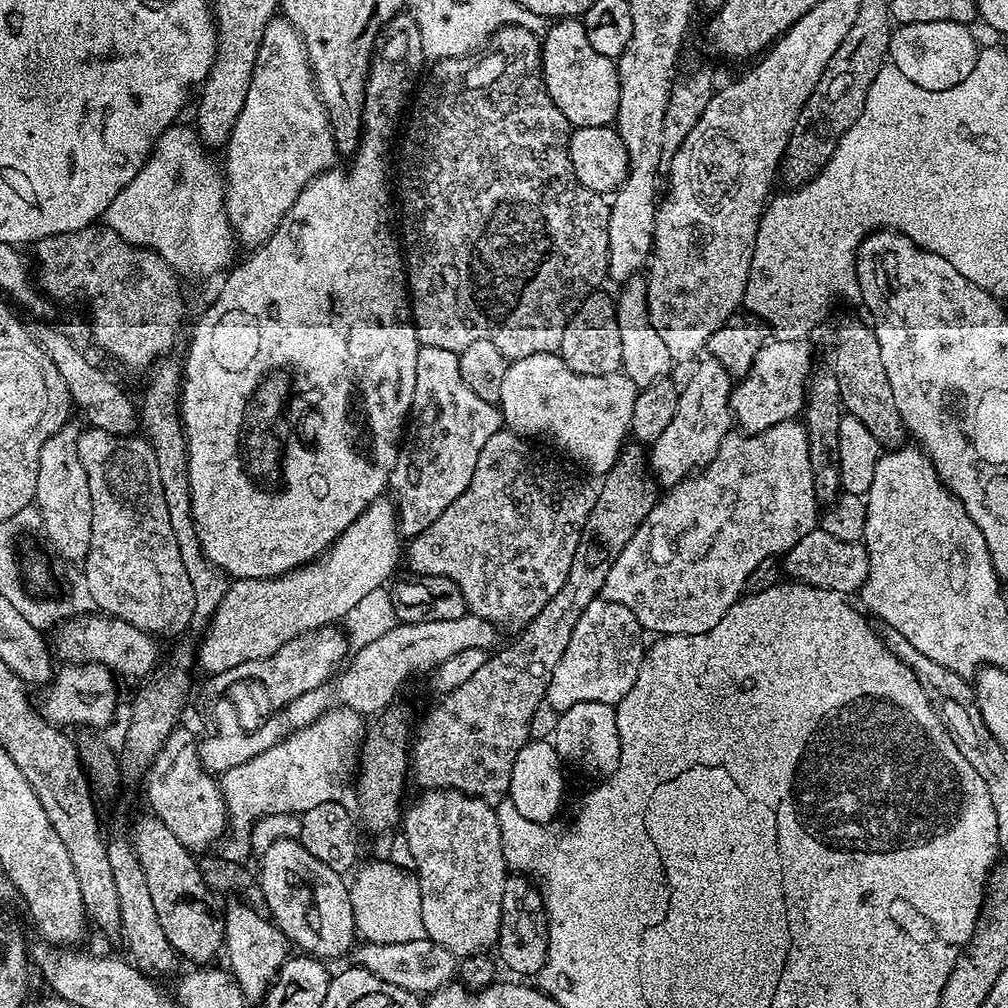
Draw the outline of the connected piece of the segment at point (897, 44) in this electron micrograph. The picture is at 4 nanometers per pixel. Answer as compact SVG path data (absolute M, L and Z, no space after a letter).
M934 21L934 22L918 22L897 25L892 32L890 46L888 47L889 61L898 66L902 74L909 78L910 82L914 82L916 86L921 86L924 90L934 90L941 92L942 90L952 89L956 85L960 85L962 81L973 73L974 66L977 64L979 56L979 43L970 32L971 27L966 24L957 23L955 21Z

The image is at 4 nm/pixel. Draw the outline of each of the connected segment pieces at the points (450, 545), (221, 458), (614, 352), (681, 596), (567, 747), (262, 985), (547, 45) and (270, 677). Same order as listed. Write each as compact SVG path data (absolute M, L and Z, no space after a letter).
M501 430L490 434L486 446L482 446L482 454L478 454L478 466L474 466L474 478L470 478L470 486L466 486L466 490L462 490L462 494L458 494L458 498L454 498L454 502L450 502L450 506L446 506L446 510L438 514L438 519L430 522L426 530L422 530L422 534L411 537L406 544L406 564L408 560L409 566L416 571L413 573L417 577L450 578L450 582L454 582L454 586L462 590L462 598L466 602L469 613L501 629L508 628L511 624L517 624L517 626L528 624L540 613L542 606L546 606L546 602L550 602L550 598L554 598L554 594L562 590L562 582L566 582L566 574L570 574L570 562L574 562L574 550L578 550L580 535L596 505L597 489L593 485L591 488L586 481L571 476L566 469L559 468L554 461L547 460L538 449L531 448L528 444L531 443L525 437L518 436L511 430Z
M397 15L390 28L393 32L383 37L372 57L372 64L368 67L368 81L364 87L362 135L351 157L352 165L349 168L333 166L315 176L300 191L288 213L280 219L279 226L270 234L270 238L251 249L244 264L238 265L225 278L220 293L213 298L212 305L201 314L200 321L193 326L188 357L183 357L182 360L180 423L184 426L184 440L188 444L190 498L198 542L206 558L210 558L214 566L237 580L265 580L271 576L280 576L283 572L302 567L303 564L311 564L316 557L324 555L328 547L343 534L346 526L350 526L354 518L358 518L358 514L362 514L375 500L385 495L412 410L414 374L418 370L418 350L422 345L416 337L416 326L412 323L412 306L406 287L406 265L402 248L398 243L393 221L392 224L388 221L390 164L388 168L384 159L388 156L388 143L391 142L392 135L393 140L397 135L398 125L421 79L420 71L426 67L426 61L422 54L420 28L410 15Z
M597 290L580 303L562 334L558 355L574 374L605 376L621 371L622 334L618 334L616 301L611 295L608 297L604 290Z
M799 419L778 422L778 426L770 426L766 430L751 434L741 434L739 431L733 430L724 437L714 458L705 468L699 469L681 484L676 484L664 495L657 499L650 514L642 522L642 526L638 526L634 538L630 538L630 542L626 542L622 554L618 554L609 576L606 577L606 586L602 596L605 600L626 606L626 610L630 610L634 614L634 618L638 618L645 633L659 634L660 636L706 634L706 630L714 630L714 626L718 626L718 622L722 622L726 610L730 610L730 606L734 606L737 600L745 595L747 579L757 569L760 562L772 557L783 557L785 552L792 549L799 540L806 538L806 534L810 534L818 526L818 505L815 498L814 470L811 469L810 464L808 431Z
M578 702L578 706L570 706L560 713L556 733L550 739L565 765L573 764L588 776L606 777L621 764L616 709L606 702Z
M232 904L222 916L222 944L226 952L228 948L226 964L249 1002L263 1001L267 997L269 984L290 956L288 937L267 915L264 916L259 916L248 904Z
M564 18L559 24L560 28L551 29L552 36L545 35L542 40L544 85L554 106L558 106L562 114L568 116L573 126L611 125L616 118L618 95L615 67L610 66L607 59L593 52L590 38L584 36L583 27L578 26L575 19Z
M334 626L316 628L284 643L270 658L242 662L241 665L232 666L228 672L215 673L209 679L210 690L214 693L212 695L220 696L237 683L256 682L264 690L260 694L262 699L258 702L258 710L260 715L267 716L300 698L305 692L325 685L341 669L340 664L346 650L348 651L347 637L341 629Z

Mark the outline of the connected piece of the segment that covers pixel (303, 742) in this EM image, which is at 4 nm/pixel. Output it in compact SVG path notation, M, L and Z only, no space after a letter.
M333 707L305 728L291 731L272 749L223 772L218 783L228 807L230 831L219 845L219 855L231 863L243 865L245 859L253 855L252 828L263 816L303 814L322 803L351 801L353 785L343 784L340 776L352 776L357 767L362 737L366 732L363 722L354 709Z

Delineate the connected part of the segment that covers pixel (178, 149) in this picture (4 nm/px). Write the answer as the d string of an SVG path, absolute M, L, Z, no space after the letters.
M177 122L156 140L148 161L134 174L132 181L120 191L104 211L103 223L126 242L147 246L159 254L181 277L212 276L231 254L234 237L224 209L224 177L221 169L207 156L205 145L200 143L195 127L188 128Z

